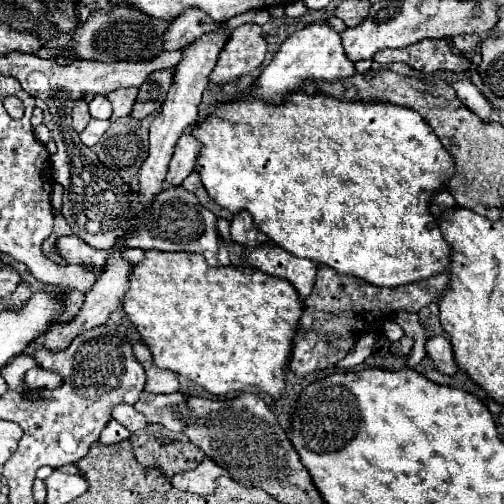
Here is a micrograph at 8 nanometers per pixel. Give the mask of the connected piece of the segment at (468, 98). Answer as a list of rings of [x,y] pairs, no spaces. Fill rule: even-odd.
[[[466,80],[456,82],[456,84],[452,84],[452,88],[456,90],[456,94],[462,100],[462,104],[468,106],[482,122],[492,122],[492,106],[472,82],[466,82]]]

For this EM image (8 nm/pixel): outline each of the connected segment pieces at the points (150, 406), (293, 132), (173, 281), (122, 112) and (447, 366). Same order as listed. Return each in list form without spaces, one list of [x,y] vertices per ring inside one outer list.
[[[144,390],[134,408],[142,412],[148,422],[164,424],[174,432],[182,432],[182,428],[188,424],[188,406],[182,392],[152,394]]]
[[[306,92],[292,94],[284,106],[272,106],[264,104],[256,98],[236,98],[222,102],[194,132],[194,136],[202,142],[202,150],[196,162],[198,174],[202,178],[204,188],[208,190],[210,198],[220,204],[222,208],[228,208],[232,214],[240,210],[248,210],[254,218],[254,226],[270,236],[274,244],[284,248],[286,252],[308,258],[316,264],[330,266],[338,270],[340,274],[356,276],[362,280],[368,280],[376,286],[402,286],[412,284],[418,280],[428,280],[432,276],[442,274],[448,270],[452,248],[440,234],[438,222],[430,212],[430,202],[436,192],[444,190],[448,186],[448,180],[454,172],[454,160],[448,150],[440,144],[436,134],[428,128],[428,124],[418,116],[418,112],[412,112],[408,108],[400,108],[398,104],[384,104],[384,102],[346,102],[346,100],[332,100],[330,96],[308,96]]]
[[[148,250],[146,258],[132,270],[130,290],[122,306],[150,348],[152,358],[156,358],[154,364],[158,368],[172,370],[216,396],[248,388],[258,388],[272,398],[284,394],[292,344],[300,332],[300,316],[304,314],[304,302],[288,280],[268,276],[250,266],[208,266],[200,254]]]
[[[120,88],[116,89],[110,94],[108,94],[108,100],[113,108],[112,118],[110,118],[110,122],[114,122],[120,118],[120,116],[128,116],[130,112],[132,112],[132,106],[136,101],[138,95],[138,88]]]
[[[432,336],[426,342],[426,352],[432,358],[438,372],[442,372],[446,376],[456,376],[458,368],[454,362],[454,352],[452,352],[452,344],[446,336]]]

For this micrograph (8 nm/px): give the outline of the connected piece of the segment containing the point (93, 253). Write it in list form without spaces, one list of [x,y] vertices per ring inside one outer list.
[[[74,234],[58,238],[56,244],[58,244],[58,252],[66,264],[86,264],[90,268],[100,270],[104,266],[104,256],[108,254],[102,250],[94,250],[92,246],[88,246],[84,240],[76,238]]]

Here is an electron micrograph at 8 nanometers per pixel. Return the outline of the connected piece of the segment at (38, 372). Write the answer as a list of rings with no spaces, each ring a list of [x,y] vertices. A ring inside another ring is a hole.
[[[36,366],[36,368],[32,368],[32,370],[26,372],[26,376],[24,376],[24,388],[22,390],[24,392],[28,392],[28,390],[42,390],[42,388],[52,390],[58,384],[60,384],[60,376],[56,376],[54,372],[48,372],[48,370],[40,368],[40,366]]]

